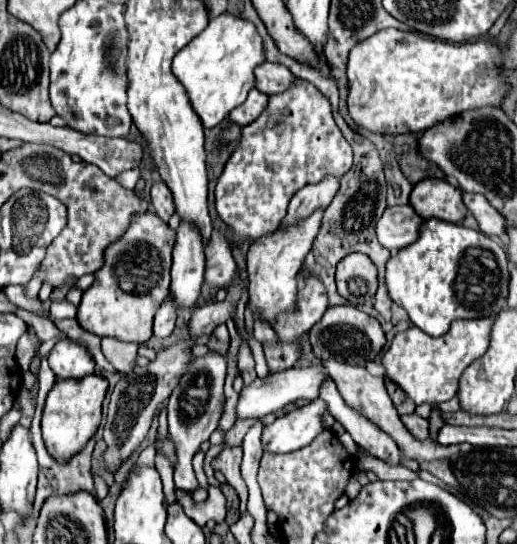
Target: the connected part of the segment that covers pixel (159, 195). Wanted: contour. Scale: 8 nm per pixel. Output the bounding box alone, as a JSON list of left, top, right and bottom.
[150,182,174,222]

